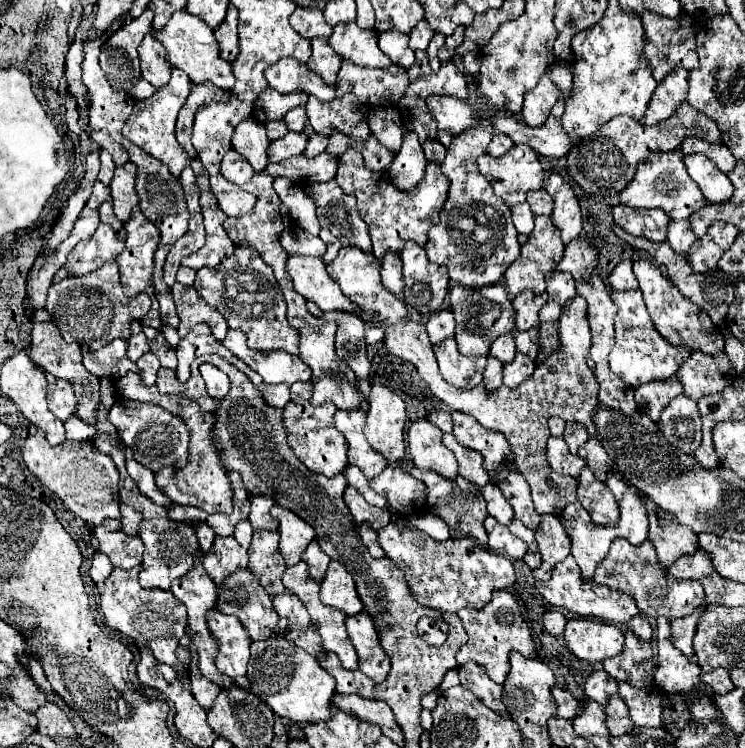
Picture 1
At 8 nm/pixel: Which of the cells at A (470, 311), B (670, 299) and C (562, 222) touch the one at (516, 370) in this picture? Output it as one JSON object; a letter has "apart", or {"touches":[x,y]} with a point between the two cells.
{"A":"apart","B":"apart","C":"apart"}

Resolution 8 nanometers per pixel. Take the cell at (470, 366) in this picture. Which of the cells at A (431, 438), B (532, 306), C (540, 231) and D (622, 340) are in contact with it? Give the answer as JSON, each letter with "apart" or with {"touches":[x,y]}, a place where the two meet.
{"A":"apart","B":"apart","C":"apart","D":"apart"}

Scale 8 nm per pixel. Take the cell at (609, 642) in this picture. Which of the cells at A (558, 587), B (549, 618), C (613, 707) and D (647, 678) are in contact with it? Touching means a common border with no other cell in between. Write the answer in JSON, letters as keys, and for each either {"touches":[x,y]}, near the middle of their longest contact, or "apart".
{"A":{"touches":[596,620]},"B":{"touches":[564,627]},"C":"apart","D":{"touches":[622,649]}}

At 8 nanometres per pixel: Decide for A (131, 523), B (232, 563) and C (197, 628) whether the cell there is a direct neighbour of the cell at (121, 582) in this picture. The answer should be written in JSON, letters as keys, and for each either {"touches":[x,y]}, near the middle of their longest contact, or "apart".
{"A":"apart","B":"apart","C":{"touches":[183,605]}}

